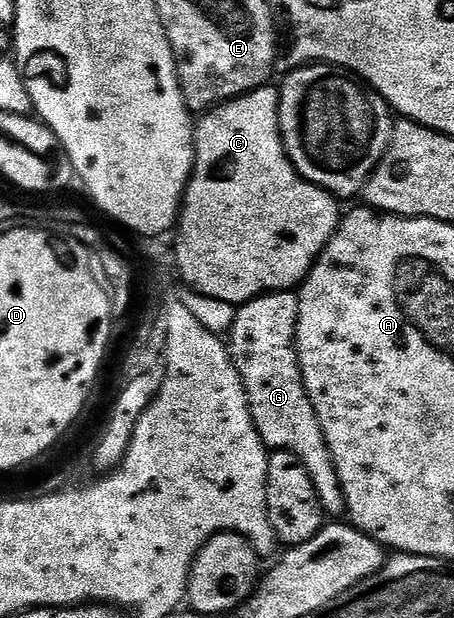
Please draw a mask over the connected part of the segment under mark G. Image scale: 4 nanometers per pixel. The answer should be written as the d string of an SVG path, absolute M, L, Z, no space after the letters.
M281 291L255 297L240 305L235 310L230 330L231 360L245 387L252 422L261 441L269 450L289 454L303 465L316 488L320 509L329 518L340 519L346 513L344 492L320 420L304 390L300 358L296 356L297 304L291 292Z

